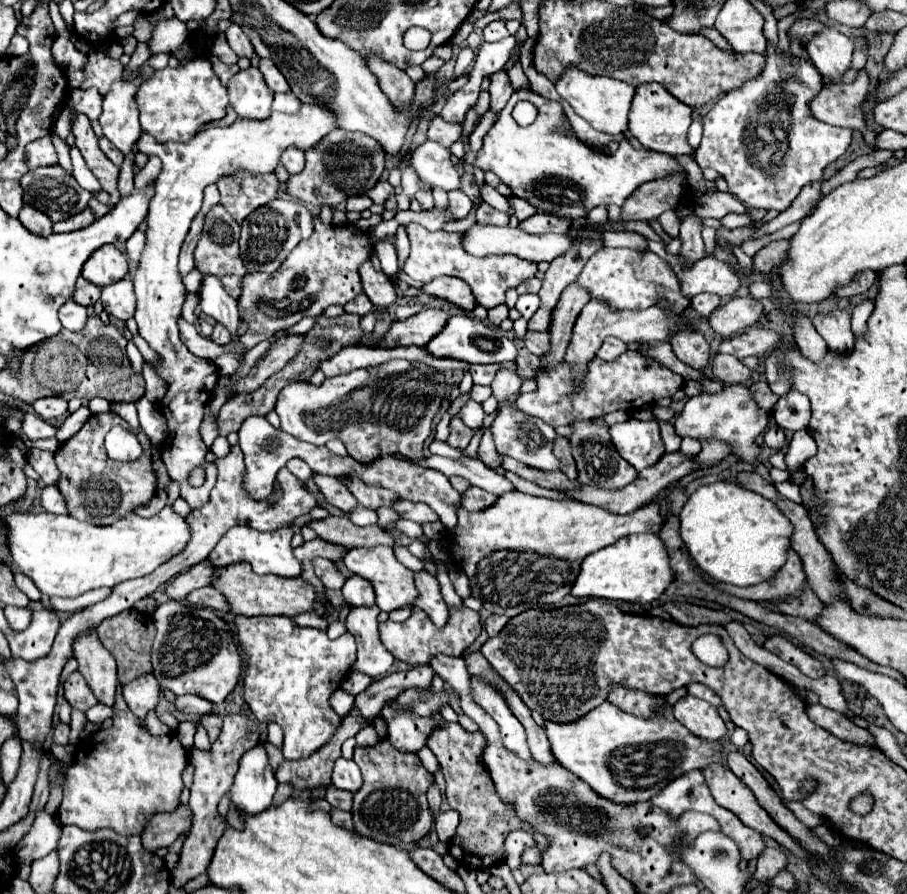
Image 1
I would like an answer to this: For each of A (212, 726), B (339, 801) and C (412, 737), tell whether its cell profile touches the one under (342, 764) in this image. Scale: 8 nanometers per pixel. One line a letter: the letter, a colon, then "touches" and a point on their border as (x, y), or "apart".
A: apart
B: touches (341, 788)
C: apart

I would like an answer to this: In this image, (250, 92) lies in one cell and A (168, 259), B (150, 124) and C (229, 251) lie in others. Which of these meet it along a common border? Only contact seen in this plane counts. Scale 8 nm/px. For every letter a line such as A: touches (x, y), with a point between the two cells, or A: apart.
A: touches (255, 118)
B: touches (227, 95)
C: apart

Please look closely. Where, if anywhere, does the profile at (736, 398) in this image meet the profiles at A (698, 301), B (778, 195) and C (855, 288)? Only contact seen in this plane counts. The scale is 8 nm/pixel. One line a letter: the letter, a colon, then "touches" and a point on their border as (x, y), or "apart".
A: apart
B: apart
C: apart

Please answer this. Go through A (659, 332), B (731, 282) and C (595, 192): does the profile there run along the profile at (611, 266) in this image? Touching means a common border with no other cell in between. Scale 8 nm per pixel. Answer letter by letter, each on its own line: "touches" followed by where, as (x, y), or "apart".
A: touches (620, 308)
B: touches (671, 272)
C: apart

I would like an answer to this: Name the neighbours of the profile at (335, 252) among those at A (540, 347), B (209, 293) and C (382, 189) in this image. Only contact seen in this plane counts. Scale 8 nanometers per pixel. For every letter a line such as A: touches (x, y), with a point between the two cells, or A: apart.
A: apart
B: touches (237, 310)
C: apart

